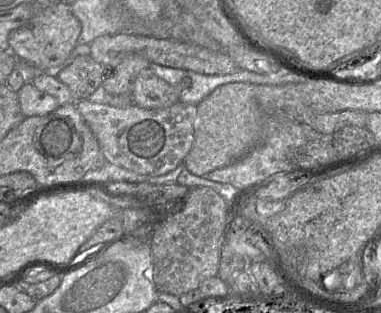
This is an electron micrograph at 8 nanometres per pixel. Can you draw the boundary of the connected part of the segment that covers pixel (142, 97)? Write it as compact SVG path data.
M149 68L136 76L131 84L131 97L133 104L145 109L167 108L179 102L184 90L191 86L191 80L184 78L175 85L170 85Z

